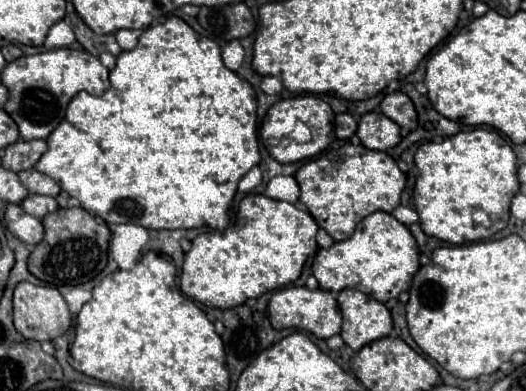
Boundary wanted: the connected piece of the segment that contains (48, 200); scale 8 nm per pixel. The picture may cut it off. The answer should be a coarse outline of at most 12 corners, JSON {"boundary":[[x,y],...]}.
{"boundary":[[27,195],[23,207],[29,215],[43,219],[57,209],[57,201],[45,195]]}

